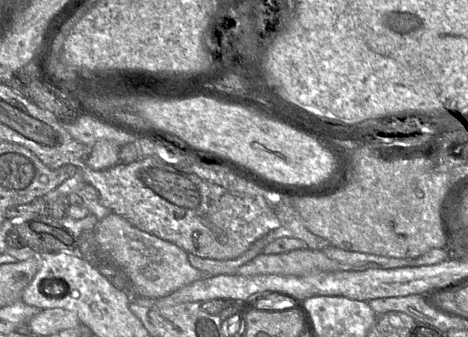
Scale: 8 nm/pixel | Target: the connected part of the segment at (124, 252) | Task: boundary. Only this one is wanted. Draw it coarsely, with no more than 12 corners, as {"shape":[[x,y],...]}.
{"shape":[[111,212],[94,232],[130,277],[160,298],[204,277],[184,249]]}

